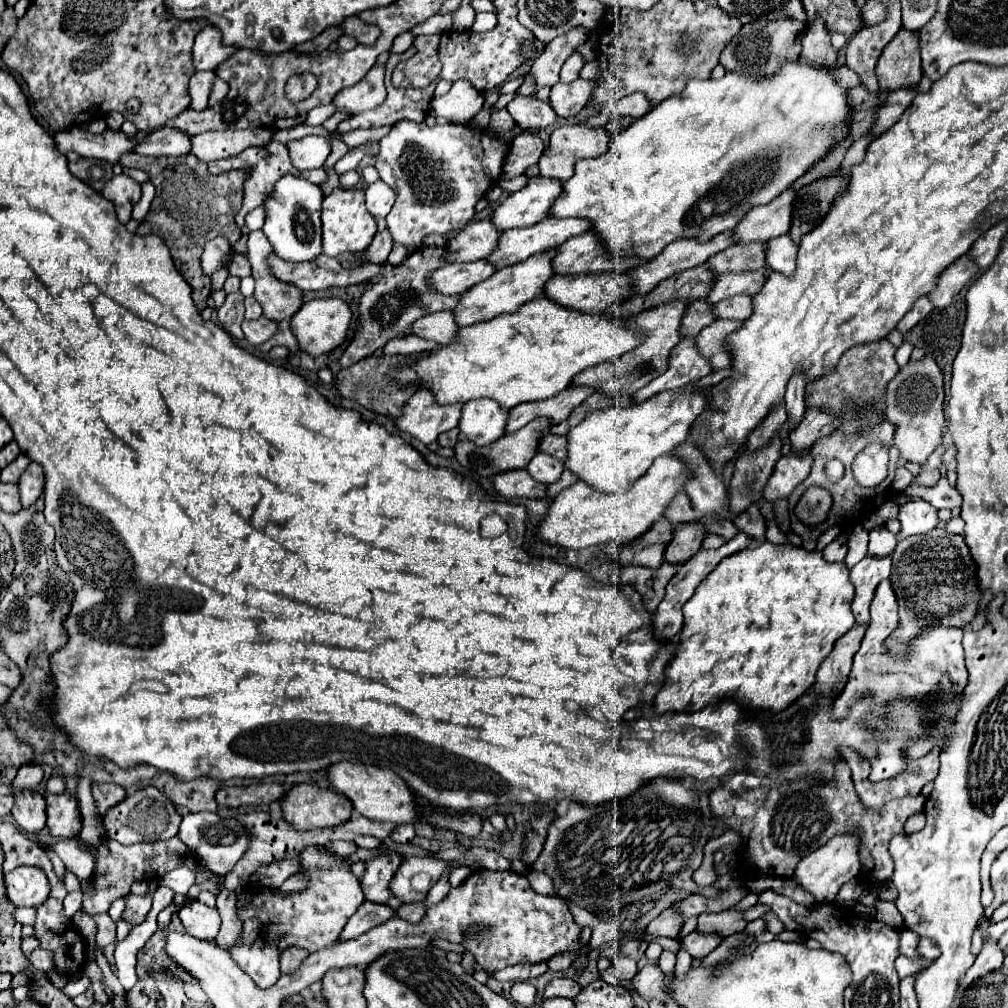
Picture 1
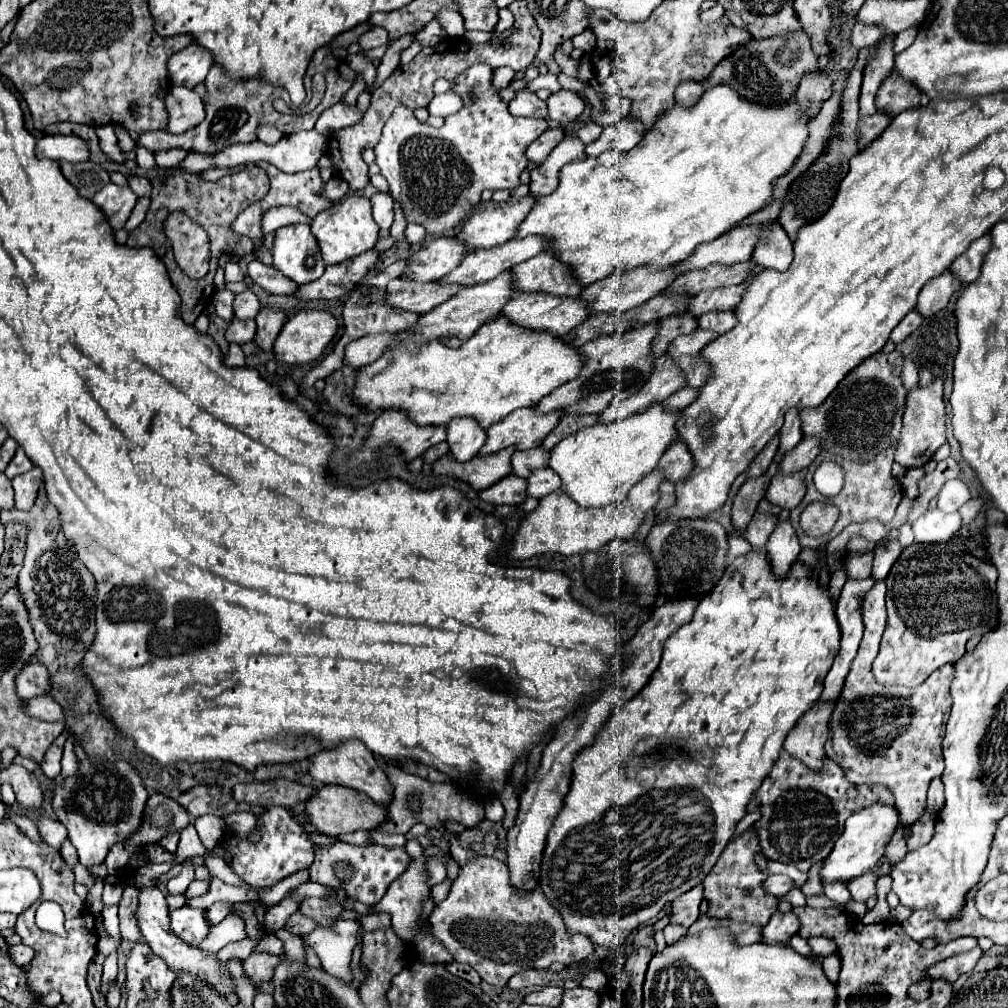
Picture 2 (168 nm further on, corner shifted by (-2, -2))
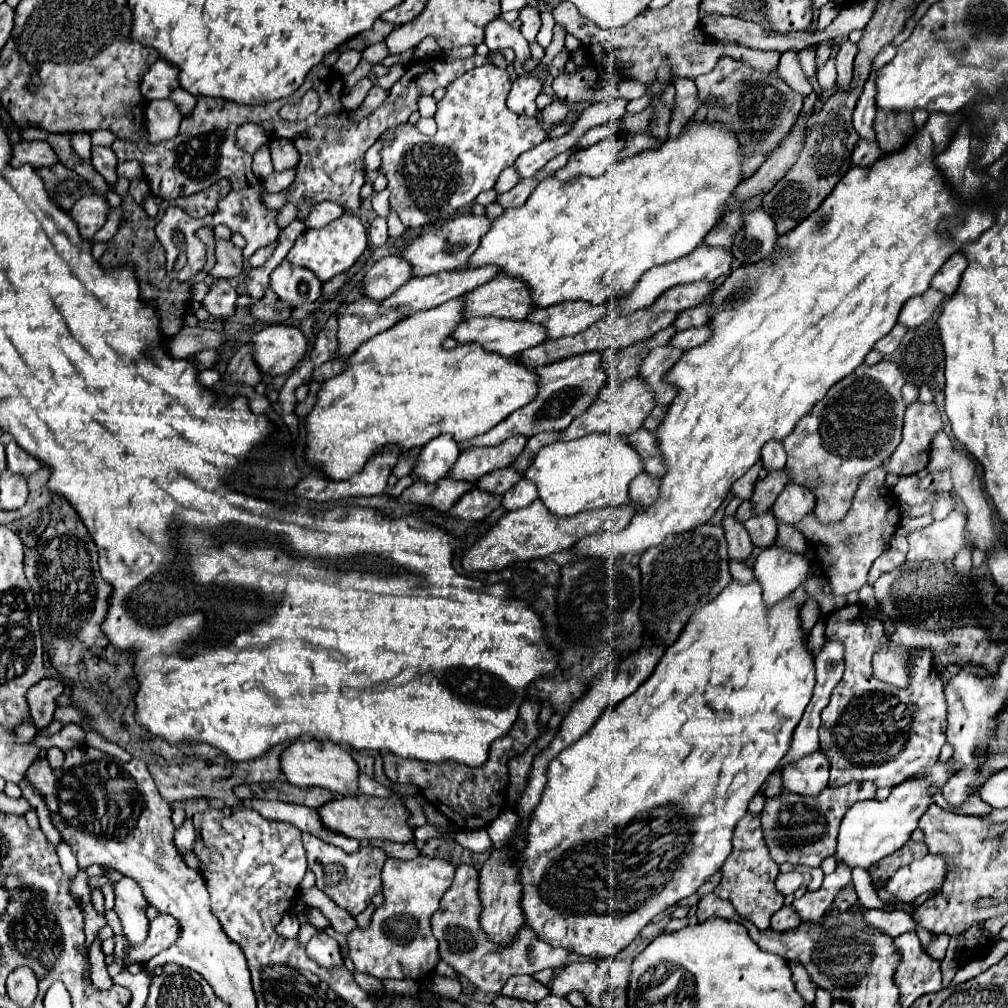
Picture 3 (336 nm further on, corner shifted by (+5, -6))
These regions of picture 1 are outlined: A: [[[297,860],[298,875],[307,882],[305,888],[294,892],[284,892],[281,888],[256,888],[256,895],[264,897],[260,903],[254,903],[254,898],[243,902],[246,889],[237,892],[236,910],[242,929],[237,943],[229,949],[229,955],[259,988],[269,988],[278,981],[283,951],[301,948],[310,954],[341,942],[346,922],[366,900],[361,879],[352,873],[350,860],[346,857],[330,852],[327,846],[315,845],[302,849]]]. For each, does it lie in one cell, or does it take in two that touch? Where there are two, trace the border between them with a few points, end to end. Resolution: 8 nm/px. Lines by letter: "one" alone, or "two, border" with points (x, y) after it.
A: one

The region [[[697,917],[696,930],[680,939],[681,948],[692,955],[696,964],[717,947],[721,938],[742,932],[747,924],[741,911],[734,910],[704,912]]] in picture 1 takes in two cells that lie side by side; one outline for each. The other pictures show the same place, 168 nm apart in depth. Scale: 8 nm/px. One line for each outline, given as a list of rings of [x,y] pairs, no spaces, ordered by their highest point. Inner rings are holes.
[[[722,910],[720,912],[704,912],[697,915],[696,930],[702,934],[716,934],[724,938],[730,934],[742,932],[747,922],[741,911]]]
[[[697,930],[690,932],[690,934],[680,939],[681,948],[684,948],[691,957],[694,958],[695,963],[701,961],[708,953],[713,951],[721,941],[721,937],[716,934],[702,934]]]

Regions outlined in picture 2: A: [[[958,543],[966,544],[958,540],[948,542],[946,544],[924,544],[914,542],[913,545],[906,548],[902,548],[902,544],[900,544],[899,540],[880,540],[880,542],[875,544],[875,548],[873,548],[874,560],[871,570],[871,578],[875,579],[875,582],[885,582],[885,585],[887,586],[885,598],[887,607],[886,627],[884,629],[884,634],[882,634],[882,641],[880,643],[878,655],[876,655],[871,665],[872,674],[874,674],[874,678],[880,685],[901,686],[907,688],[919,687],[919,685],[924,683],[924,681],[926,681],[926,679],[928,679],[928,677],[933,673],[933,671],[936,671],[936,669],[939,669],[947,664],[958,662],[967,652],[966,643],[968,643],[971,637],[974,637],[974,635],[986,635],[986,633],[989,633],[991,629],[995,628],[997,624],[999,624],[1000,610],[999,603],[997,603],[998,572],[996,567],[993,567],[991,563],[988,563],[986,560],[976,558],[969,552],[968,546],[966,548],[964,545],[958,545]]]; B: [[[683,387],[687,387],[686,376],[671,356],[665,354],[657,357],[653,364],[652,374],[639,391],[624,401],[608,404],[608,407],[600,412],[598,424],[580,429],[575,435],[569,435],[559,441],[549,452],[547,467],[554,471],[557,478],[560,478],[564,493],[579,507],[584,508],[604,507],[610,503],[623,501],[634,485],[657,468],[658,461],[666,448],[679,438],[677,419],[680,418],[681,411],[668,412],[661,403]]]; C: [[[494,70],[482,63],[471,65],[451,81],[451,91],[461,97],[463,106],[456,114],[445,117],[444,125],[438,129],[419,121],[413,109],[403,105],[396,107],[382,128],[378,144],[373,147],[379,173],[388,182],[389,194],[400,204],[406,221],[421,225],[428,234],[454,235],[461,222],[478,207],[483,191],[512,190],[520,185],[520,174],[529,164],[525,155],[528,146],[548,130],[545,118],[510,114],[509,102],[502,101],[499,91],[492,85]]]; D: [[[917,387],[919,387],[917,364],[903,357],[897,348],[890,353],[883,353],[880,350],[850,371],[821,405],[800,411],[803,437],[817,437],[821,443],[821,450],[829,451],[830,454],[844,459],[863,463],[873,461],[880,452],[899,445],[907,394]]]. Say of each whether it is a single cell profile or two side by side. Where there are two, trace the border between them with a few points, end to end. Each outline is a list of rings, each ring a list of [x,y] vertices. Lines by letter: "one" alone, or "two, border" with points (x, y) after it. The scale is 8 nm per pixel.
A: two, border (903, 548), (891, 565), (885, 581)
B: two, border (660, 404), (656, 402), (641, 412), (626, 416), (620, 420), (607, 423), (599, 422)
C: one
D: two, border (905, 358), (900, 378), (903, 386), (908, 391)

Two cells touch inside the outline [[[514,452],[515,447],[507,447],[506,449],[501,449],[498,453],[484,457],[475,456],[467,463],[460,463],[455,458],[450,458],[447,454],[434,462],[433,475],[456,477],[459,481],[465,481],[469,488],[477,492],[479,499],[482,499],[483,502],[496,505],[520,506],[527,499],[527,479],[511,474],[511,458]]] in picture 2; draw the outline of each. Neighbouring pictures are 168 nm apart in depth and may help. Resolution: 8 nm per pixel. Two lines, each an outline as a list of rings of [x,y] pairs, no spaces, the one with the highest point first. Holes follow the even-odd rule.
[[[507,447],[484,457],[475,456],[467,463],[460,463],[447,454],[434,462],[433,475],[456,477],[465,481],[474,492],[480,492],[511,474],[514,452],[515,447]]]
[[[508,475],[491,487],[477,492],[483,502],[496,505],[520,506],[527,499],[527,479]]]

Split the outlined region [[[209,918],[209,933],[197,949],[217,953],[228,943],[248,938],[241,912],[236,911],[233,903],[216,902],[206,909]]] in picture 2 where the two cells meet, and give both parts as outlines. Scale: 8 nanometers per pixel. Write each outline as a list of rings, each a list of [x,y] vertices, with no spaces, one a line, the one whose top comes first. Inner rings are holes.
[[[216,902],[206,909],[206,917],[209,918],[210,925],[218,925],[218,922],[223,921],[228,916],[232,916],[232,914],[242,918],[241,912],[236,911],[234,904],[228,902]]]
[[[232,914],[218,922],[218,925],[210,925],[208,936],[197,945],[197,949],[216,954],[228,943],[241,941],[246,937],[248,938],[245,922],[242,918]]]

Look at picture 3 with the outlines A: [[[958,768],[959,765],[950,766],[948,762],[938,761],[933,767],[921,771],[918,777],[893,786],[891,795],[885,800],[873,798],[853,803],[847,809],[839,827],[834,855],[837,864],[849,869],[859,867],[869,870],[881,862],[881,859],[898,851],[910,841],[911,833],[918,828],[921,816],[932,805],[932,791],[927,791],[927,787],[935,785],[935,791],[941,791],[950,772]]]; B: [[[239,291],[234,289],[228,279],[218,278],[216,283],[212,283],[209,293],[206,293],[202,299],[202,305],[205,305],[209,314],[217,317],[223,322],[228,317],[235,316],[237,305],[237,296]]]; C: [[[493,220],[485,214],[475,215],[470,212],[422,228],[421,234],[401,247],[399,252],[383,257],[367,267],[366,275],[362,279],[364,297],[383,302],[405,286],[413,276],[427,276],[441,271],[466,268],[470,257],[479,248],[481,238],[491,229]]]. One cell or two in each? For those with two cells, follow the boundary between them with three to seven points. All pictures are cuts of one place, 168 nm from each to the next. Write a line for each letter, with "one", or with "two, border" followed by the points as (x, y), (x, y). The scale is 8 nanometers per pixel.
A: one
B: one
C: two, border (398, 253), (412, 266), (413, 275)

